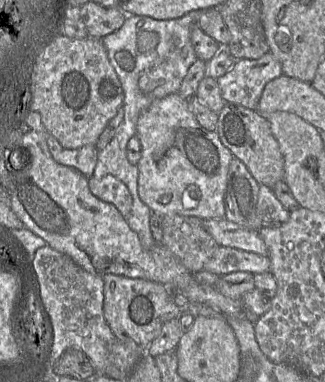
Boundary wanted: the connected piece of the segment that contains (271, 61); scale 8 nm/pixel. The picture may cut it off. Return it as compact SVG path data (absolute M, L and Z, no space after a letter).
M267 52L259 59L235 60L231 69L216 80L226 103L256 110L265 85L281 75L281 63Z

